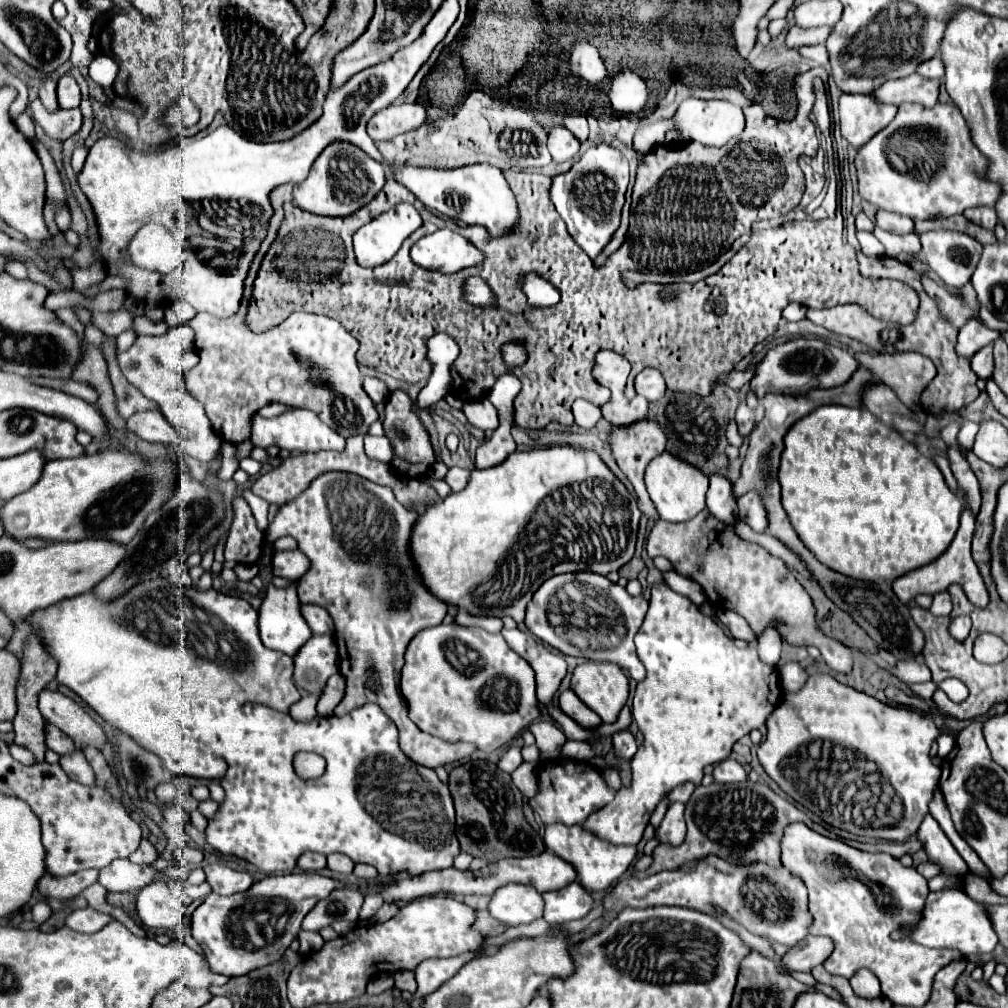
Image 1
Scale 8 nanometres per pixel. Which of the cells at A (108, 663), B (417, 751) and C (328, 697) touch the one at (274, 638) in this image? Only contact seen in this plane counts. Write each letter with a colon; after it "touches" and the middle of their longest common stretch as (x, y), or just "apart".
A: touches (266, 646)
B: touches (297, 594)
C: apart

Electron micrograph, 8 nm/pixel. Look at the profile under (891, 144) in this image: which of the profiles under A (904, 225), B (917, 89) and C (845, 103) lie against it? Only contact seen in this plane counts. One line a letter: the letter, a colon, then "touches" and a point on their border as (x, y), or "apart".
A: touches (898, 212)
B: touches (918, 103)
C: touches (879, 131)

